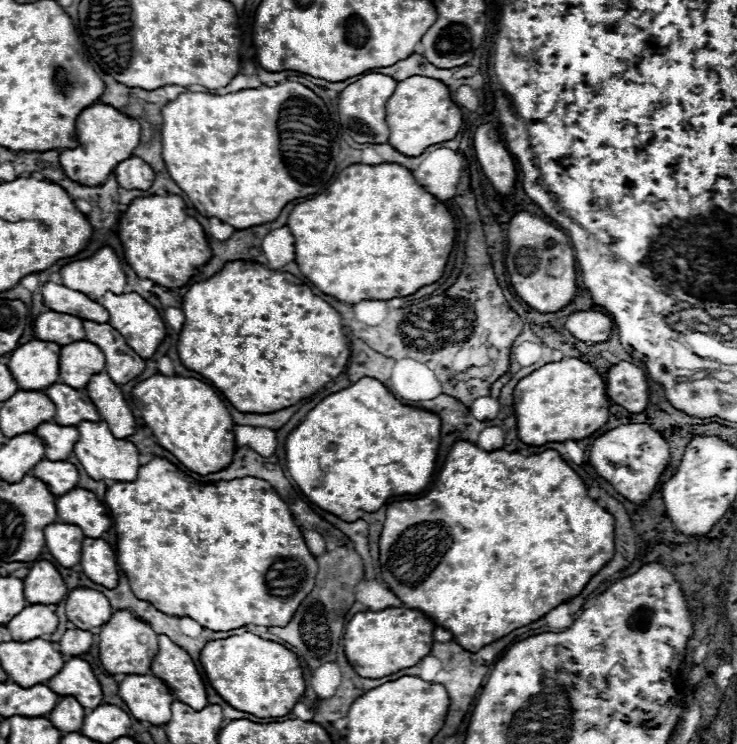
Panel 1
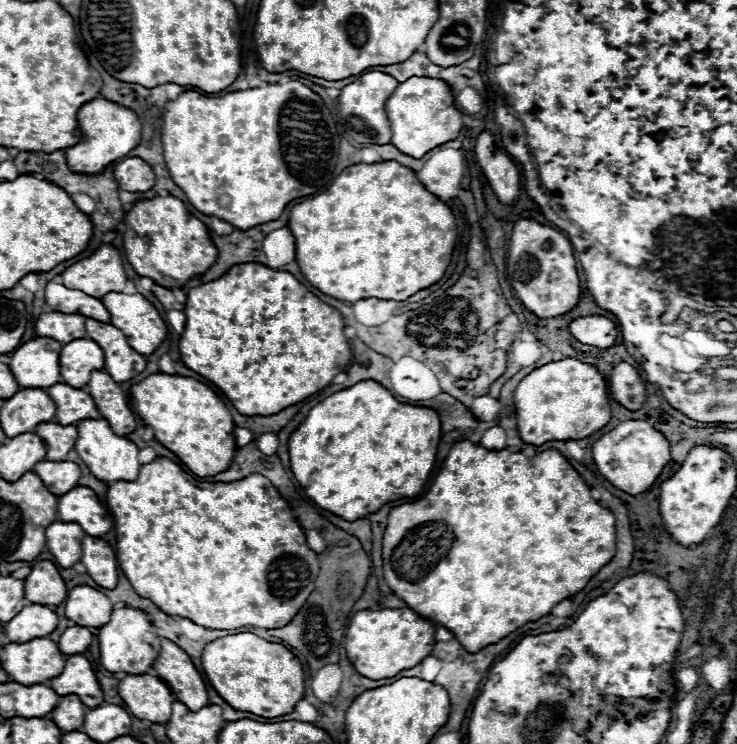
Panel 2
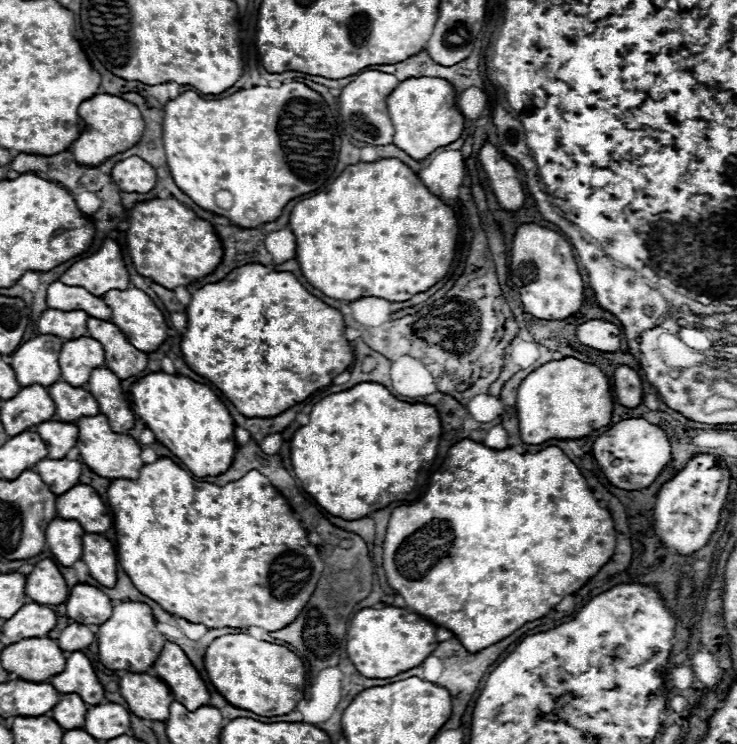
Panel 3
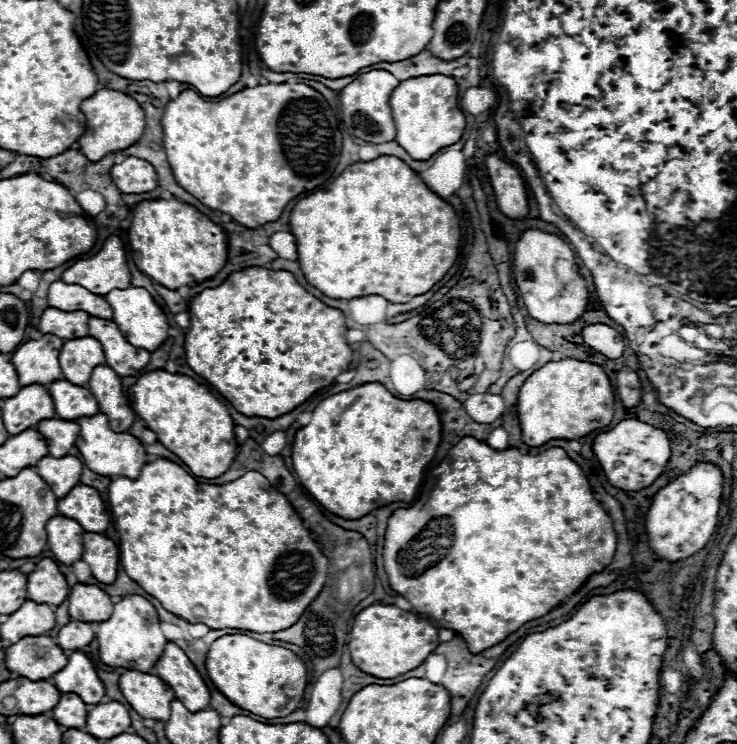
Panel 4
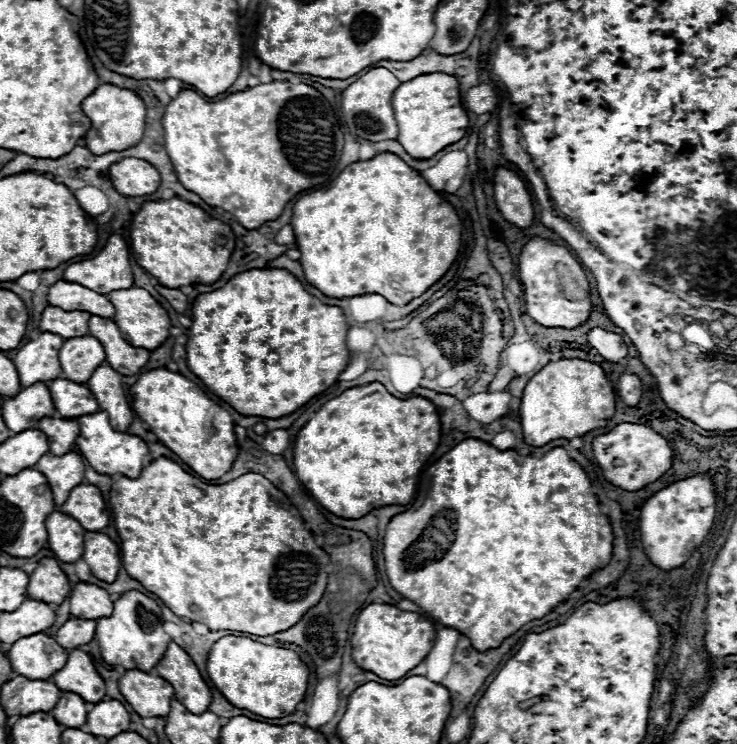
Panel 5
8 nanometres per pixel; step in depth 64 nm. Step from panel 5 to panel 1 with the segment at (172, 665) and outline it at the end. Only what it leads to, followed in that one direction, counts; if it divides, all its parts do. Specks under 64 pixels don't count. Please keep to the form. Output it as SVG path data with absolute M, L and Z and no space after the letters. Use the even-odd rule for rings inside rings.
M158 636L158 654L152 660L152 674L162 678L166 686L172 690L176 700L188 704L192 710L200 710L208 706L206 688L202 676L198 674L192 658L176 646L168 636Z

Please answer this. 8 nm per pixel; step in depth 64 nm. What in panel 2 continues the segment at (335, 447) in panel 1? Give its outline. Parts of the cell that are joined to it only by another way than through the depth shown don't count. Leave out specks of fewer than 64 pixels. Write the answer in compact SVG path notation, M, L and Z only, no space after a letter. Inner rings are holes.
M362 380L318 402L288 440L290 468L304 492L324 510L354 522L378 512L386 502L422 494L436 460L440 442L440 418L432 408L398 402L382 384Z

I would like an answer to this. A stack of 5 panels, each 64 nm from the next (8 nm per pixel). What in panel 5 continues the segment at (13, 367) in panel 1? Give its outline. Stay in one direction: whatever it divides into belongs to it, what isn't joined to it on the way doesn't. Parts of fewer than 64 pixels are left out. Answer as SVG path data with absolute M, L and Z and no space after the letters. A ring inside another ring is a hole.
M42 332L36 340L24 344L14 356L14 364L20 376L20 384L36 384L36 380L56 380L62 374L58 350L62 348L64 338L52 332Z

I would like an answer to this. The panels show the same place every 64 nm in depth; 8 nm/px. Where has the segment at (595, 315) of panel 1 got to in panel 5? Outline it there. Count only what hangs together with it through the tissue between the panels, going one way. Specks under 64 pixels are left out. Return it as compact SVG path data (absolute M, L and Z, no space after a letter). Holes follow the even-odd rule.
M592 328L588 332L588 342L592 344L592 348L598 350L598 354L606 362L620 362L622 358L628 356L628 346L624 344L622 336L614 334L614 332L606 332L602 328Z

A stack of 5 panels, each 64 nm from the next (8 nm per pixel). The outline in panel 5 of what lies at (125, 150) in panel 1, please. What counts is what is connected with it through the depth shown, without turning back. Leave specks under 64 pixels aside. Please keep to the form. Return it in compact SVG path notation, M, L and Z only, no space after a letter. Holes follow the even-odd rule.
M100 84L88 98L82 102L84 114L90 118L92 128L86 132L86 146L96 152L118 152L124 148L132 148L142 140L144 126L146 126L146 104L140 96L132 90L114 86L114 84Z

